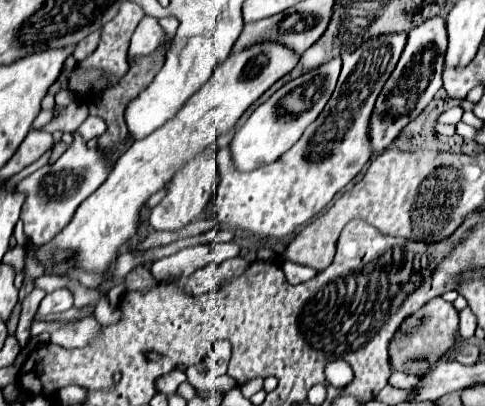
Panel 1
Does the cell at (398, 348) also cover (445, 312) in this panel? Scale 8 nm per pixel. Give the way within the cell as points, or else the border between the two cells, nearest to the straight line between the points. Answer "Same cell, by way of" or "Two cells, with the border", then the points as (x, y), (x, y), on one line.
Same cell, by way of (421, 331)

